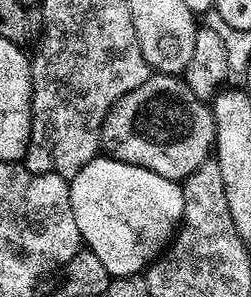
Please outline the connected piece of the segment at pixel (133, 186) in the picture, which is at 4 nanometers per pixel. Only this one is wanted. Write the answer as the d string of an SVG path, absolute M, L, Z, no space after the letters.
M100 155L85 163L85 167L70 178L69 184L73 219L77 219L77 231L81 231L83 245L97 255L97 259L101 259L105 271L109 271L112 277L128 277L146 270L168 248L183 219L182 184L133 163L121 163L112 157Z

